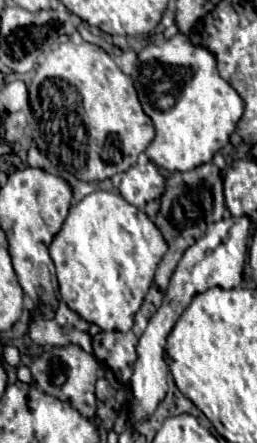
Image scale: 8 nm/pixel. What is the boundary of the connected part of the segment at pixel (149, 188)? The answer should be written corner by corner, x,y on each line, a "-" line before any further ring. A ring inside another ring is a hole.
154,164
133,166
123,172
119,194
133,206
145,208
149,200
159,199
165,190
165,177
-
153,196
153,198
149,198

